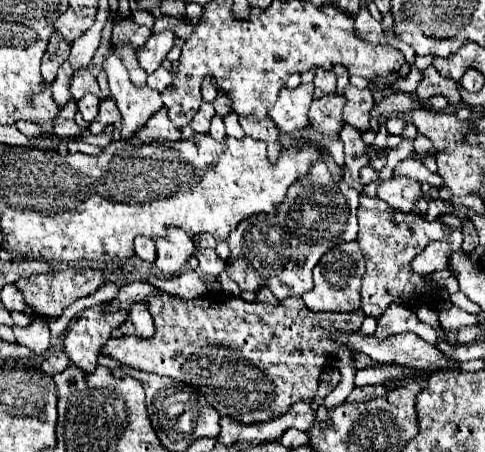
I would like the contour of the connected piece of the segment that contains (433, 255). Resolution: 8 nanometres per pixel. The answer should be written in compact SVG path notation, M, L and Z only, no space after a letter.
M445 214L441 218L447 222L447 226L453 226L455 230L447 238L443 238L439 242L431 242L431 246L427 246L413 260L413 264L411 264L413 268L411 270L415 270L415 274L419 274L419 276L427 276L433 270L447 268L445 266L447 264L447 254L453 254L453 252L461 250L461 242L463 242L463 236L461 236L461 220L455 214Z

